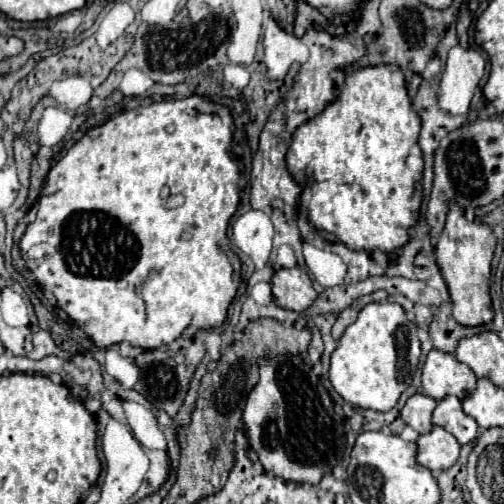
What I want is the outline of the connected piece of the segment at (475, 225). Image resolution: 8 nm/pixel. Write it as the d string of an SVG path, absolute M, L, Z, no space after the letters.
M451 204L445 230L441 240L435 246L439 270L447 282L449 296L453 302L453 318L461 326L481 326L493 320L491 296L489 296L489 278L491 278L491 262L495 252L495 236L493 230L481 222L469 222L461 208Z

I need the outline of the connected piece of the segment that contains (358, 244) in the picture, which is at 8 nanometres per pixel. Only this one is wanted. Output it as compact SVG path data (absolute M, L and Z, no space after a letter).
M387 64L387 66L371 66L371 68L353 70L345 80L345 88L339 90L337 100L333 104L329 104L319 116L311 118L309 122L305 122L303 126L299 126L295 130L293 142L291 142L289 152L287 152L287 168L289 168L291 176L303 186L301 206L307 208L309 218L313 220L315 228L335 234L345 246L349 246L353 250L365 250L365 252L381 250L381 252L389 254L389 252L395 252L395 250L403 248L411 240L409 230L413 226L417 226L417 222L419 222L419 206L421 206L421 200L423 200L423 186L421 186L421 180L423 180L423 154L421 154L421 148L419 148L419 142L417 142L419 140L419 130L421 130L421 118L411 106L405 76L397 66Z

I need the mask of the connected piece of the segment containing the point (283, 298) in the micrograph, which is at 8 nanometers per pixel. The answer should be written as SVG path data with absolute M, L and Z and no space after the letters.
M299 266L277 270L271 280L271 288L277 306L299 314L311 308L313 300L317 300L317 292L309 274Z

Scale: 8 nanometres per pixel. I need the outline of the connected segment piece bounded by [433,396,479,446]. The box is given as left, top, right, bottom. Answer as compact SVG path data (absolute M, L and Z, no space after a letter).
M447 396L437 402L437 408L433 412L433 424L449 430L461 446L475 442L479 436L477 422L463 412L461 400L457 396Z

